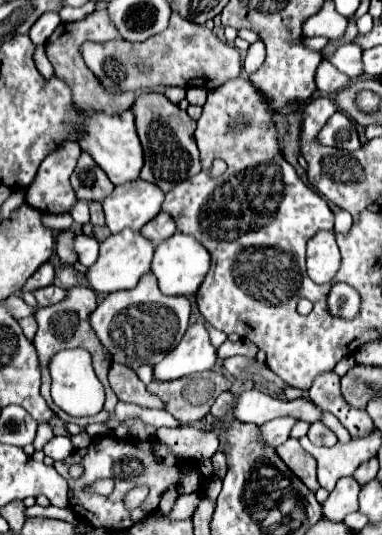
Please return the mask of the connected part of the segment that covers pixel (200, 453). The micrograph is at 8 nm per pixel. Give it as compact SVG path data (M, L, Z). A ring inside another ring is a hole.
M192 426L182 428L158 428L156 440L166 444L174 456L190 460L208 460L218 450L218 434L214 430L200 430Z

